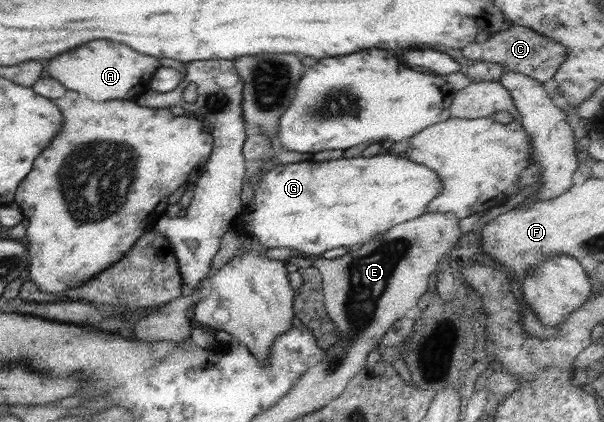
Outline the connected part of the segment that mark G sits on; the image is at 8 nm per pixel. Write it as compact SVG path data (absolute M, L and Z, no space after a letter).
M371 156L371 158L341 158L341 160L331 160L331 162L321 162L311 160L309 162L298 162L291 164L275 165L273 169L267 171L259 183L255 185L254 194L255 197L251 203L247 203L243 207L243 213L237 217L237 223L235 223L235 232L241 232L241 234L251 234L253 238L259 240L261 246L265 248L291 248L291 250L297 250L301 254L307 254L309 256L321 256L326 250L332 248L341 248L343 246L350 247L353 244L361 242L365 244L371 241L373 238L378 238L383 233L389 232L389 229L404 223L408 220L419 218L423 213L428 212L429 201L433 201L443 189L443 182L441 178L437 176L437 172L433 172L431 168L421 166L417 162L409 162L405 158L399 158L399 156Z

